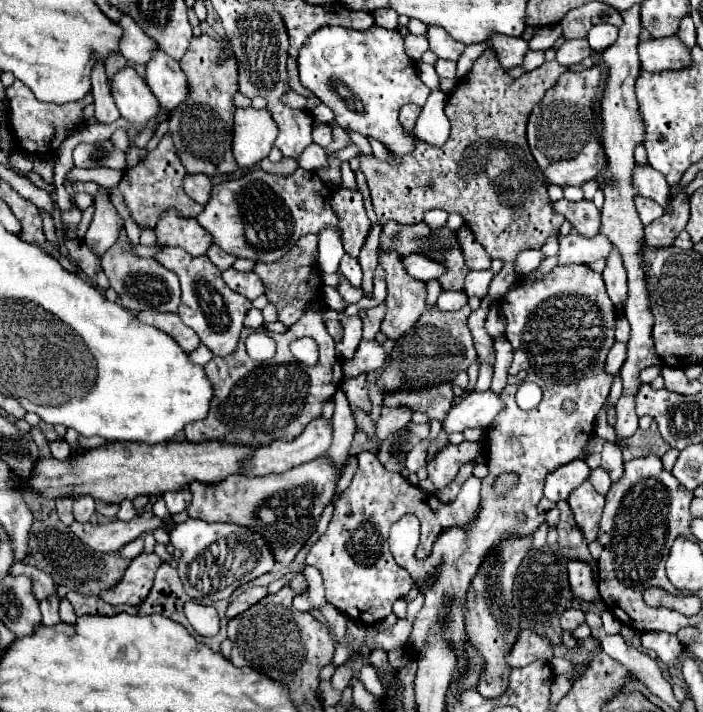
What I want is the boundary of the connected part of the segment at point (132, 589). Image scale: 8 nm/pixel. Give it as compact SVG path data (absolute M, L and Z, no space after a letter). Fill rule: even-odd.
M140 554L128 564L122 580L114 588L102 590L100 598L108 604L140 604L148 596L160 564L162 560L156 554Z

